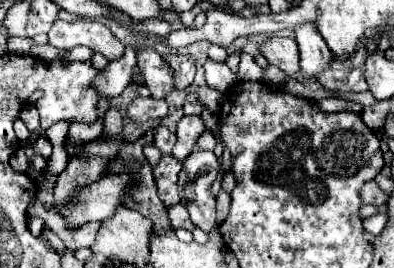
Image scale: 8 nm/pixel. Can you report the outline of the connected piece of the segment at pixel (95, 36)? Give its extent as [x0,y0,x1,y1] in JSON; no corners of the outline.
[48,19,124,61]

